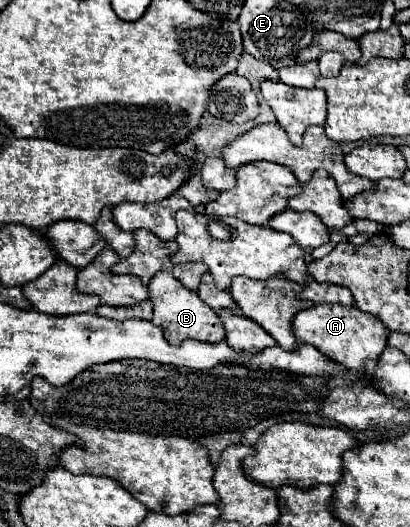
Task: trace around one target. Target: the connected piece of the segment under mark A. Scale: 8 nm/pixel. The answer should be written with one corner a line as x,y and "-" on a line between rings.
319,304
309,310
301,310
293,320
293,332
301,344
313,344
321,354
337,360
337,364
353,372
373,372
377,356
381,356
389,338
389,330
377,316
365,314
355,306
341,304

